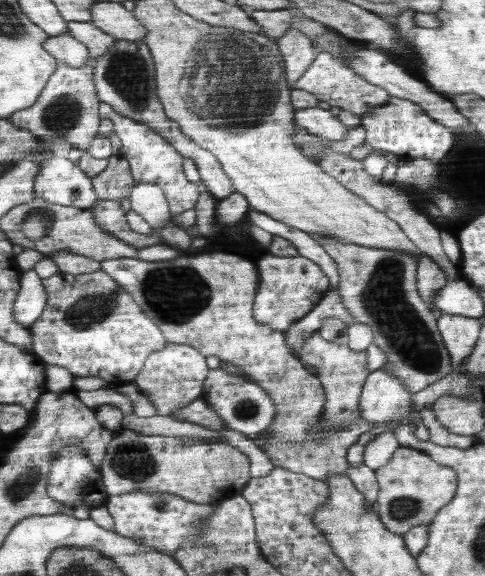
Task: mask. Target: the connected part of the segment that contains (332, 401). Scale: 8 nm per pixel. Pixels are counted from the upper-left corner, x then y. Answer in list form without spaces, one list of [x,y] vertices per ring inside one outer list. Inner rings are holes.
[[[314,333],[304,339],[304,343],[297,351],[297,357],[301,363],[306,363],[316,369],[316,376],[324,387],[325,403],[321,425],[317,422],[317,425],[309,429],[309,436],[319,444],[323,438],[347,430],[356,422],[356,419],[360,418],[360,395],[366,377],[370,374],[367,369],[367,352],[366,350],[354,352],[347,345],[334,344],[322,338],[318,333]]]

